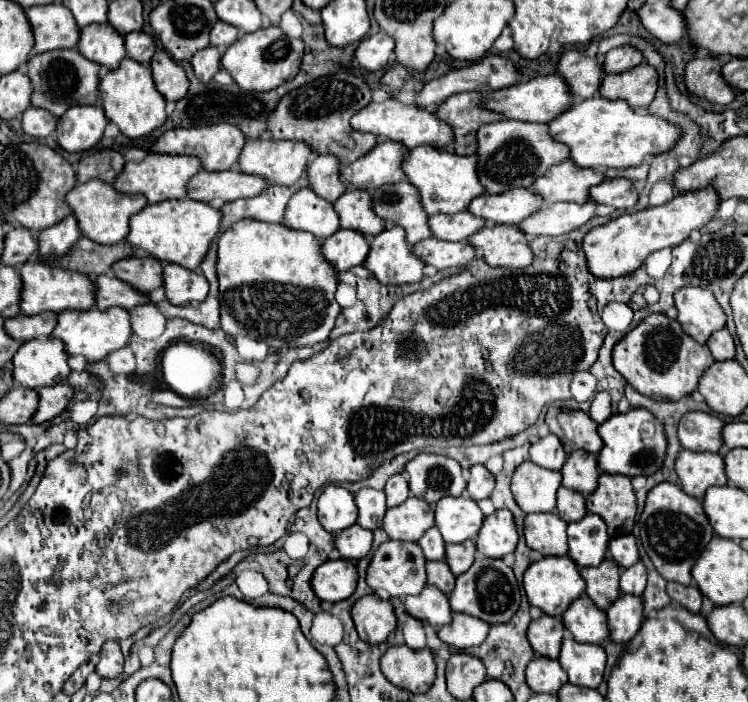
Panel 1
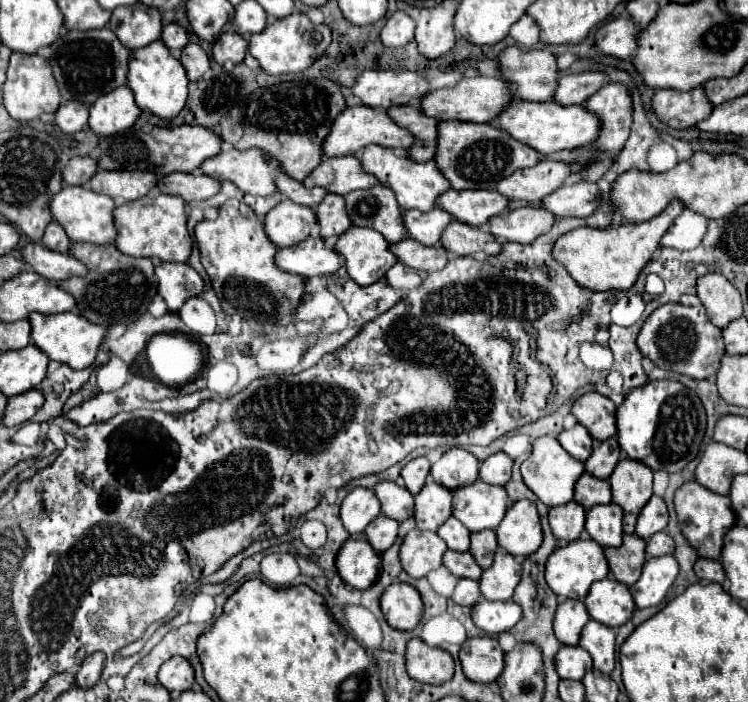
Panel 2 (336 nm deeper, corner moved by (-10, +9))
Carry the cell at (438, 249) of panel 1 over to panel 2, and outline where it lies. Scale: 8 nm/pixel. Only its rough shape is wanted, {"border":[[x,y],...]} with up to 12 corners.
{"border":[[410,237],[390,249],[400,263],[438,271],[448,263],[442,245],[426,247]]}

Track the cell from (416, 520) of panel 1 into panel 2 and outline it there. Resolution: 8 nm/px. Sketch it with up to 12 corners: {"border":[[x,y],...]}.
{"border":[[428,481],[414,497],[414,521],[436,531],[452,515],[452,493]]}

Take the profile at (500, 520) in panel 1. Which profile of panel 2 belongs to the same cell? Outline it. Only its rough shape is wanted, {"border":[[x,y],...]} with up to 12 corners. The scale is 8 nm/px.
{"border":[[520,499],[496,529],[510,555],[532,555],[542,543],[536,503]]}

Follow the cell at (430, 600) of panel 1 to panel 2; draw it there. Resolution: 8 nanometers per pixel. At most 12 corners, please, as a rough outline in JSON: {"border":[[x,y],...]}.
{"border":[[460,579],[450,597],[458,605],[480,599],[478,581]]}

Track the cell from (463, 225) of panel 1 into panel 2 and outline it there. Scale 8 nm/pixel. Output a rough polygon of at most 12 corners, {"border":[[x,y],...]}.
{"border":[[434,207],[404,213],[408,235],[436,245],[454,215]]}

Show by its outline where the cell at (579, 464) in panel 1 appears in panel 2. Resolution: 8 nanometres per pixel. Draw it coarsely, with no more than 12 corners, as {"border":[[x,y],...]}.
{"border":[[616,437],[602,441],[584,461],[596,479],[608,479],[620,459]]}

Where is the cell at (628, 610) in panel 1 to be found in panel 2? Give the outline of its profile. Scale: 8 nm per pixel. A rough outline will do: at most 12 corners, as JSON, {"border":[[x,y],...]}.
{"border":[[672,555],[648,559],[630,587],[636,607],[660,605],[678,575]]}

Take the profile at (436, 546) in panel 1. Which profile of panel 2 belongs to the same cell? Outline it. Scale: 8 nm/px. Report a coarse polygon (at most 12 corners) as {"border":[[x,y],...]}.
{"border":[[450,517],[438,535],[448,549],[468,551],[470,531]]}

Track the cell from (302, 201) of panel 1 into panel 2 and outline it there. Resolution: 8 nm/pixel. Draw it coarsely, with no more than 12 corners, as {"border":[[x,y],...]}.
{"border":[[280,201],[266,217],[278,249],[296,245],[318,225],[316,211]]}

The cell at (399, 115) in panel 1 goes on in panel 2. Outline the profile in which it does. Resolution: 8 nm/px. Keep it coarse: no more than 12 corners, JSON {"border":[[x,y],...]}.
{"border":[[346,107],[326,137],[326,157],[372,143],[408,151],[414,135],[386,111]]}

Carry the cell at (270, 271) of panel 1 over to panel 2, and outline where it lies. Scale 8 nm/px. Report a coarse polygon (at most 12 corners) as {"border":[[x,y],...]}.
{"border":[[238,199],[194,229],[228,315],[292,315],[308,279],[278,247]]}

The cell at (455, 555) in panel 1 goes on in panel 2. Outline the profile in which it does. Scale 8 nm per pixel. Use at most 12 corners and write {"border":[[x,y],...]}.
{"border":[[492,529],[472,533],[470,555],[486,569],[496,551]]}

